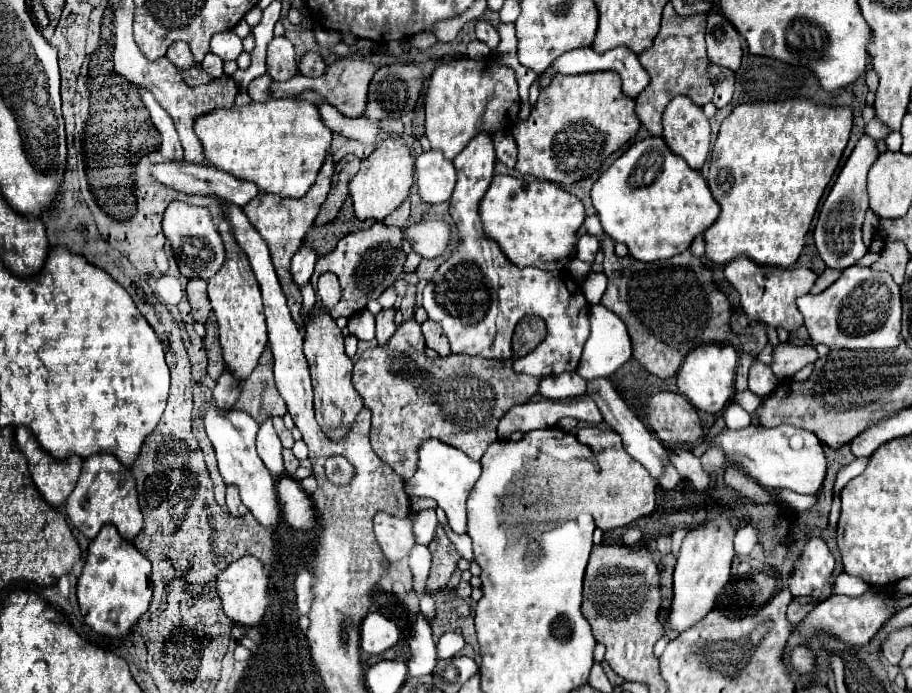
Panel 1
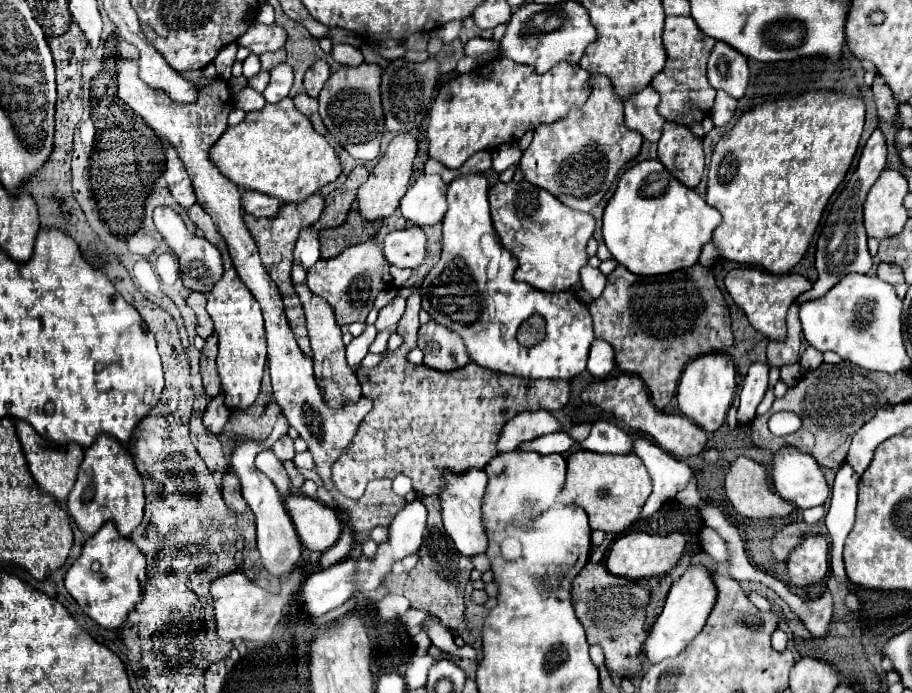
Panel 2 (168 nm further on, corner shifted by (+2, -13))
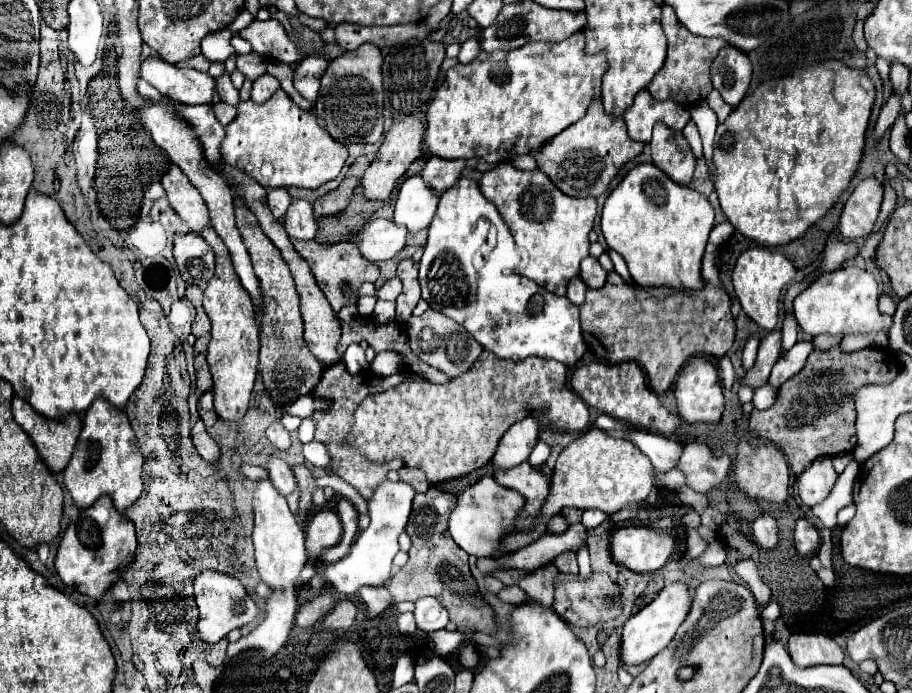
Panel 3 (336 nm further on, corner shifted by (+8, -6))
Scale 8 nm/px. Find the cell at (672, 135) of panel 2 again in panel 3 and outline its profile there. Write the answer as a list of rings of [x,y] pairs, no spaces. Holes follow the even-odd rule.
[[[656,123],[650,149],[654,165],[666,171],[670,179],[674,179],[680,185],[688,185],[692,181],[696,157],[690,145],[684,141],[682,131],[670,129],[664,123]]]

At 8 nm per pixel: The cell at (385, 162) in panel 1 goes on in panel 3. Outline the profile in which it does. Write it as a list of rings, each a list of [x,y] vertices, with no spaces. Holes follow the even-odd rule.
[[[408,117],[406,121],[392,123],[382,147],[378,149],[376,159],[370,163],[370,167],[366,169],[366,173],[362,177],[362,189],[364,189],[366,199],[386,201],[390,197],[398,179],[406,173],[408,165],[422,155],[422,139],[424,139],[424,123],[420,119]]]

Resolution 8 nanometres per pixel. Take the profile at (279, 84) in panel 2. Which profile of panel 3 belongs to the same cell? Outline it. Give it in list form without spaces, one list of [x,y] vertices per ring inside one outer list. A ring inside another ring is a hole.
[[[264,73],[264,75],[260,75],[256,81],[254,81],[254,87],[252,87],[252,101],[256,101],[256,103],[264,103],[266,99],[270,99],[272,97],[272,93],[278,89],[280,85],[278,85],[278,79],[276,77],[272,77],[272,75],[268,75],[268,73]]]

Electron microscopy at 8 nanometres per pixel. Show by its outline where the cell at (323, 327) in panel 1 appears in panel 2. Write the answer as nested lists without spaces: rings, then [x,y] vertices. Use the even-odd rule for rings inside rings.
[[[306,284],[296,286],[296,292],[300,296],[300,302],[306,312],[306,326],[308,326],[308,336],[314,352],[314,374],[316,380],[320,380],[320,386],[326,394],[326,402],[332,408],[338,408],[342,404],[358,402],[360,400],[360,382],[356,378],[356,372],[346,364],[346,352],[344,352],[344,342],[342,342],[342,332],[340,326],[334,320],[332,306],[326,300],[320,300],[320,296],[312,294]]]

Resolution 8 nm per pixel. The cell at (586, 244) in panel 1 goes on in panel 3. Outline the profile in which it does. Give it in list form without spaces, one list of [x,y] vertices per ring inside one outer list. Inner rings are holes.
[[[586,257],[580,265],[580,277],[588,287],[602,287],[606,281],[606,271],[600,267],[598,259]]]

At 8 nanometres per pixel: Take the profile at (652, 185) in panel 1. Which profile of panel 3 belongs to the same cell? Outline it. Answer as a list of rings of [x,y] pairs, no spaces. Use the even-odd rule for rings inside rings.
[[[640,163],[612,189],[602,209],[602,235],[618,251],[640,285],[682,285],[700,289],[700,265],[708,233],[714,225],[710,201],[676,181],[654,163]]]

